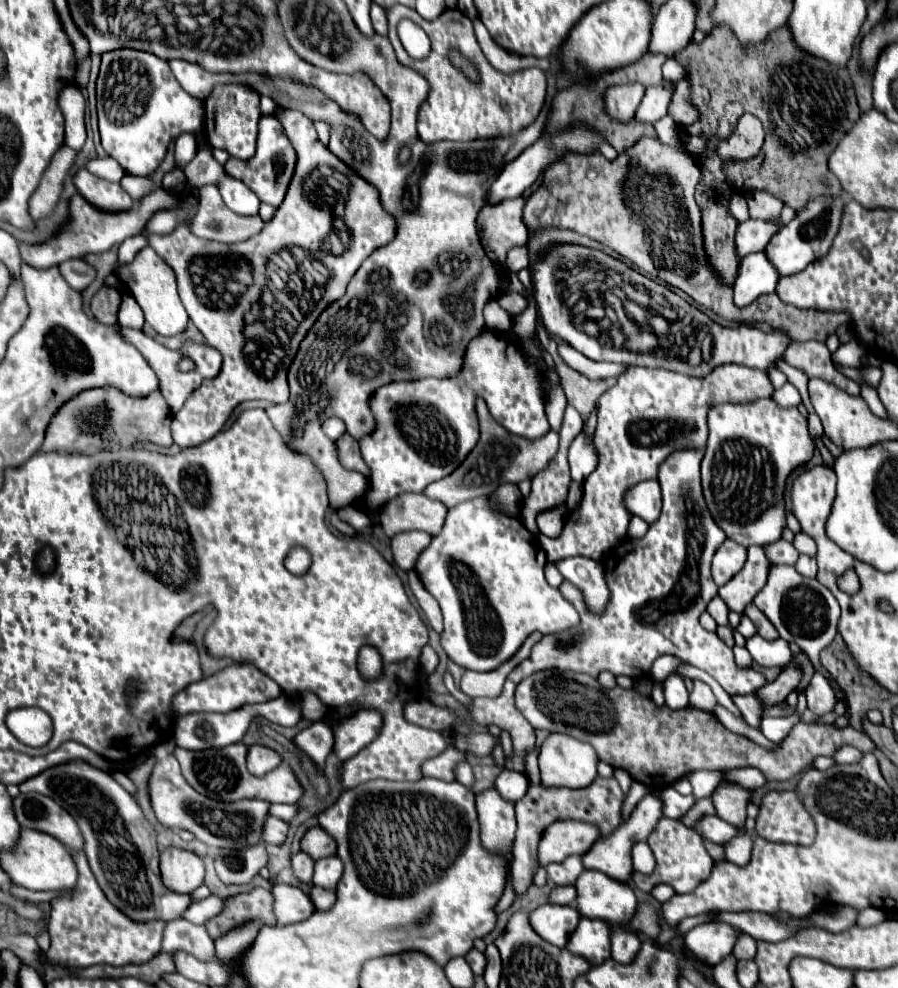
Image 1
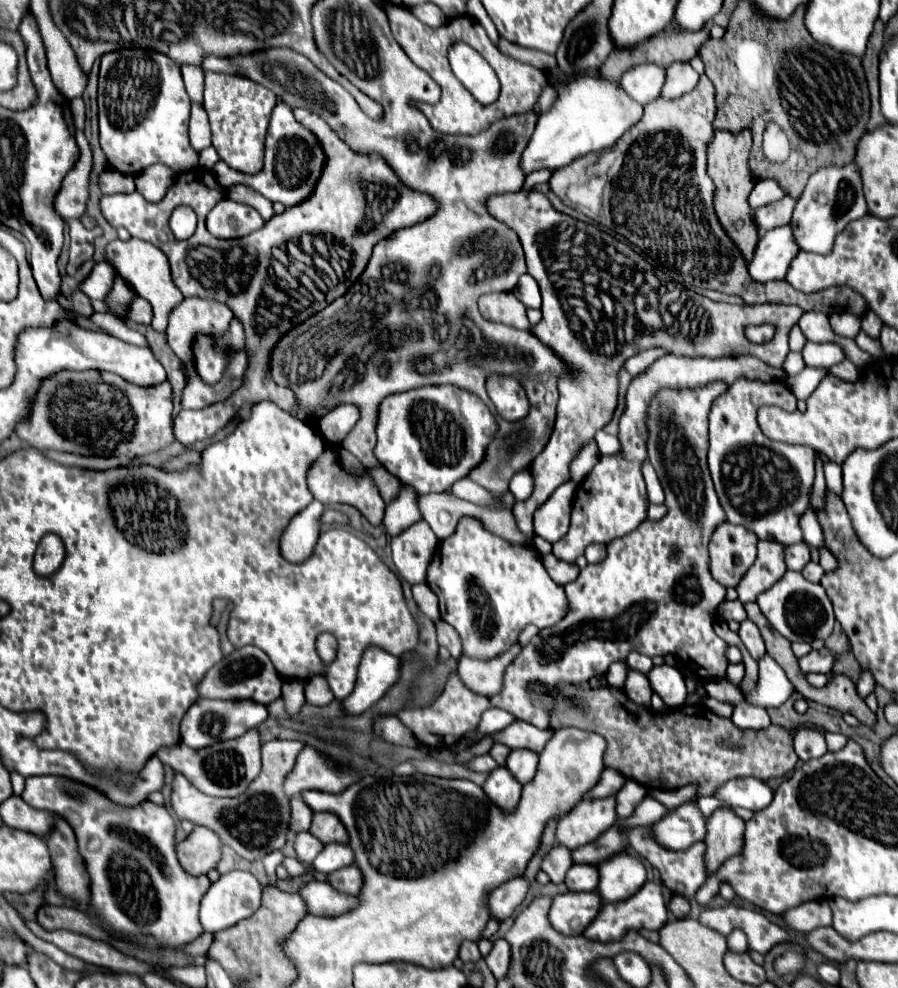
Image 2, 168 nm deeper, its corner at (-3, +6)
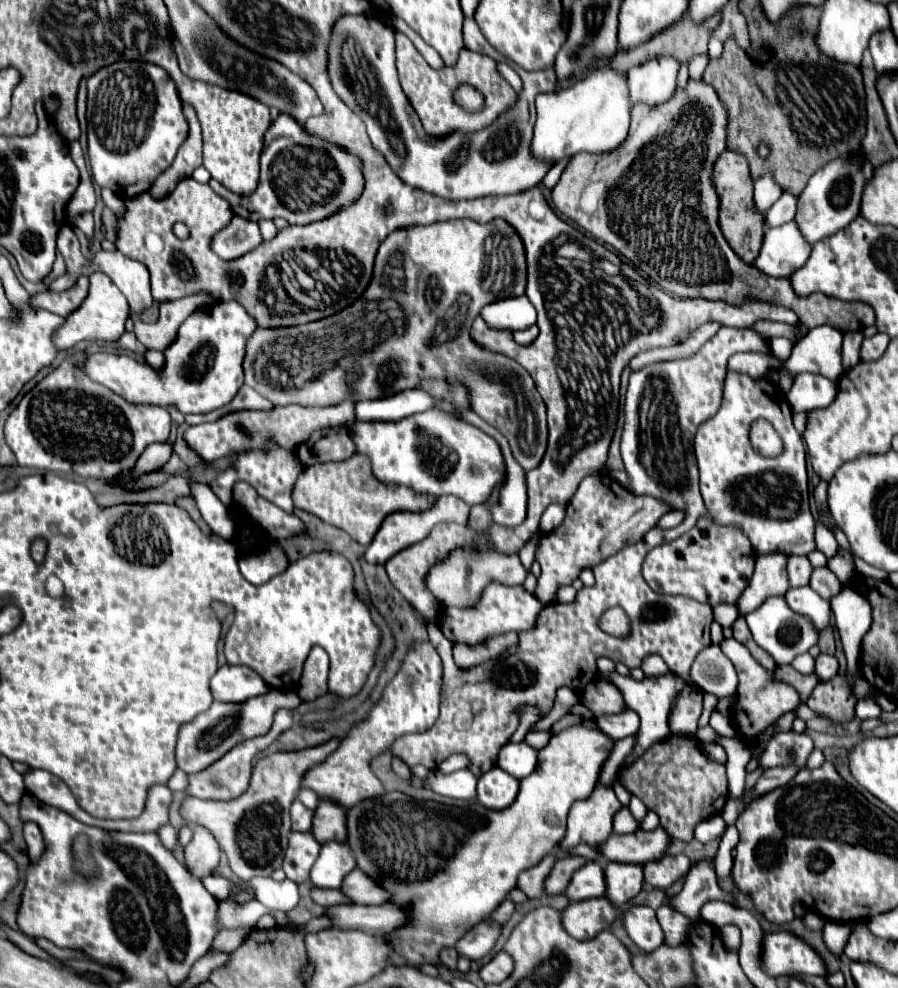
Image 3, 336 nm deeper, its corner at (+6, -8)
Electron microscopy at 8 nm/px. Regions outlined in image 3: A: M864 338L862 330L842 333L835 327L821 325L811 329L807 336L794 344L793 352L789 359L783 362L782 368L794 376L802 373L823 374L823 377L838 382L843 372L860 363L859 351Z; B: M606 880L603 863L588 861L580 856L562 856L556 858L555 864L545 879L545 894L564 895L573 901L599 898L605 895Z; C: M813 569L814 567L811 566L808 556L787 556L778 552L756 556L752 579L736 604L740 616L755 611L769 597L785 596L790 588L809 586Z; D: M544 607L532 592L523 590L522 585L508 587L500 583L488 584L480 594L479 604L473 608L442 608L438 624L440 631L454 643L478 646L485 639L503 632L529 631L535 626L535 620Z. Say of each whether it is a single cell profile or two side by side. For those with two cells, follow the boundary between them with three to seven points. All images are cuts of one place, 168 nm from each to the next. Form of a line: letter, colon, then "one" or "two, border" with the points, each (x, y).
A: two, border (844, 334), (841, 343), (841, 364), (845, 369)
B: two, border (586, 863), (571, 876), (564, 892)
C: two, border (788, 556), (786, 571), (790, 587)
D: one

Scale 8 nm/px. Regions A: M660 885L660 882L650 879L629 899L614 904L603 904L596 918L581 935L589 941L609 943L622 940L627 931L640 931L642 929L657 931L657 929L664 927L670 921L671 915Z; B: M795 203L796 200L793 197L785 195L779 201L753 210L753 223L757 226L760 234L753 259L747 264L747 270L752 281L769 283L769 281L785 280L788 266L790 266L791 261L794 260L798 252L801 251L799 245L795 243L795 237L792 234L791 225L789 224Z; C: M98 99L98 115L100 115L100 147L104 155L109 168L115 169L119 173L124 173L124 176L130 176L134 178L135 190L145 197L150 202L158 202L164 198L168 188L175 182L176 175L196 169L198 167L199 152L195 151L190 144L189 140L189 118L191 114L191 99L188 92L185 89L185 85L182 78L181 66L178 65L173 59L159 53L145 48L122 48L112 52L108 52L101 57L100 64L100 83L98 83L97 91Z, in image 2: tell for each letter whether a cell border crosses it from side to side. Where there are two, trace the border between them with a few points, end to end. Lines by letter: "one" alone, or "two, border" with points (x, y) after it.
A: one
B: two, border (788, 224), (774, 228), (760, 233)
C: two, border (176, 174), (165, 164), (154, 163), (147, 166), (134, 178)

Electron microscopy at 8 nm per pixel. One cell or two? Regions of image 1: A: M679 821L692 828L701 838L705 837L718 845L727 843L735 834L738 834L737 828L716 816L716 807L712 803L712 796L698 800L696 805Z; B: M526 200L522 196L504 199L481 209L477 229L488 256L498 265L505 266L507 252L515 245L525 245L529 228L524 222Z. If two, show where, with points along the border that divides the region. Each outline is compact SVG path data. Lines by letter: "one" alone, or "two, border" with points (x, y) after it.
A: two, border (715, 815), (701, 816), (692, 827)
B: one

